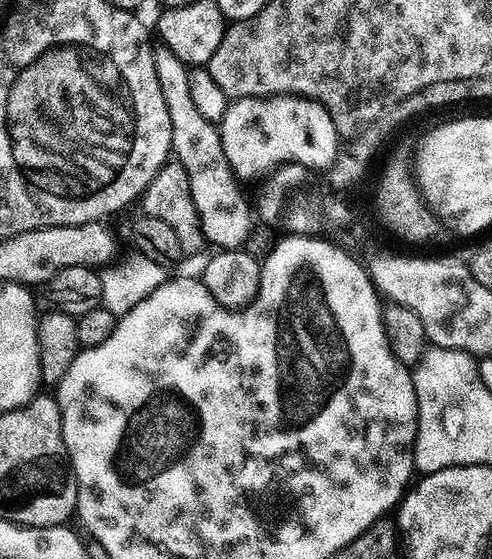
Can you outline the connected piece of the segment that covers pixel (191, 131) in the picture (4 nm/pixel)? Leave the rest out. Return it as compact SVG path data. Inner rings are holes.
M156 45L154 51L153 68L157 68L157 84L161 84L165 108L169 108L173 158L183 165L185 176L189 176L189 190L203 228L203 237L219 250L242 247L253 229L253 206L248 195L246 198L239 191L241 182L225 156L225 148L221 148L218 125L205 120L189 97L188 66L177 60L177 56L173 56L173 52L169 52L165 45Z

